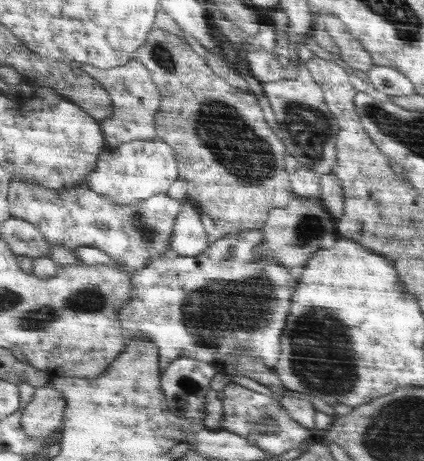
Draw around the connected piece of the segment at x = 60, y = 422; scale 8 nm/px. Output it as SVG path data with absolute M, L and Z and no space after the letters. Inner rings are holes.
M54 386L38 389L36 398L23 412L23 429L28 436L49 442L52 434L64 427L66 407L64 395Z

